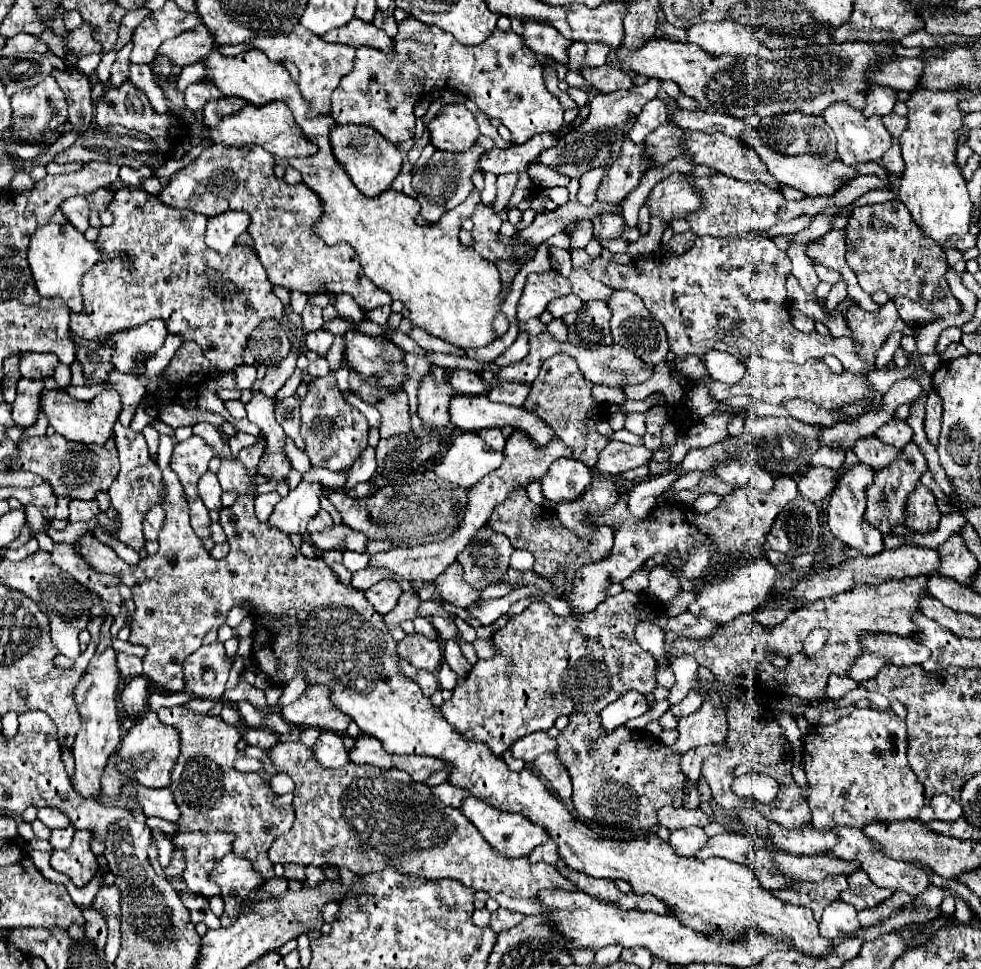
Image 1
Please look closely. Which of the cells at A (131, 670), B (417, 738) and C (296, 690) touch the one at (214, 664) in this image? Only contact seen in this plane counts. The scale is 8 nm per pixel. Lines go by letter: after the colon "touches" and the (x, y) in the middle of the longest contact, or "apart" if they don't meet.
A: apart
B: touches (182, 666)
C: apart

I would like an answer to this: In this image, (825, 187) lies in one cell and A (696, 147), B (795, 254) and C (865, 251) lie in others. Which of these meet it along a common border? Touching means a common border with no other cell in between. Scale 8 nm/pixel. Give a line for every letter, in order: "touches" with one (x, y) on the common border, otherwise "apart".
A: touches (762, 161)
B: apart
C: apart

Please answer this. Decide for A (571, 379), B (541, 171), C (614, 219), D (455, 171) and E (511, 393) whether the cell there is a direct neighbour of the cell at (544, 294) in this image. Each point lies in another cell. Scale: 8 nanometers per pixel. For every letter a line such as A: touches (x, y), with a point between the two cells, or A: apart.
A: apart
B: apart
C: apart
D: apart
E: apart

